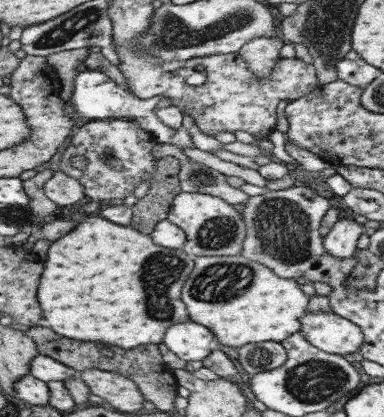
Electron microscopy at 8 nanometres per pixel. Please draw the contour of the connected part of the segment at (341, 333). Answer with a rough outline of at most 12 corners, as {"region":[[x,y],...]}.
{"region":[[304,313],[299,332],[316,348],[342,356],[363,341],[355,322]]}

